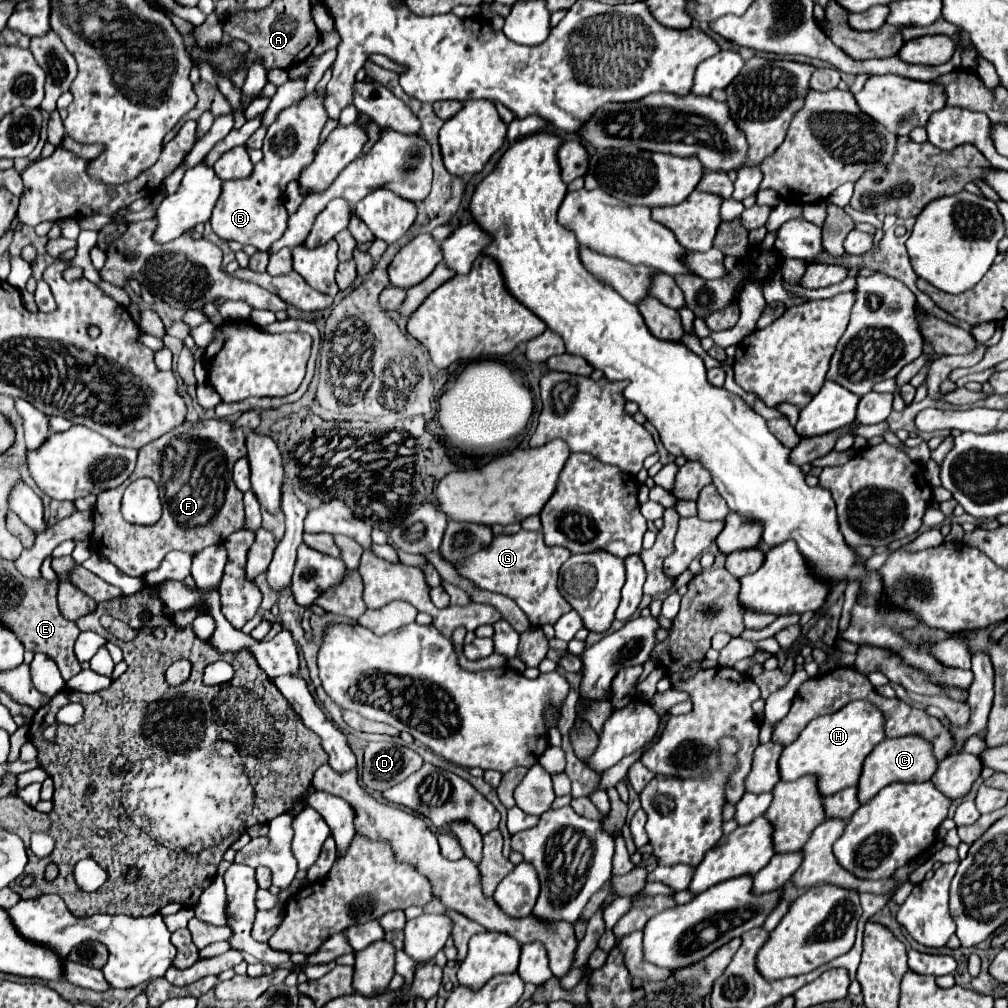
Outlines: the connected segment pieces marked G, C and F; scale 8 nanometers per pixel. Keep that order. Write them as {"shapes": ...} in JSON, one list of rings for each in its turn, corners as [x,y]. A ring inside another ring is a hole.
{"shapes":[[[[520,530],[512,536],[496,536],[492,544],[472,558],[466,560],[466,566],[460,566],[458,572],[472,580],[478,588],[504,594],[512,598],[530,618],[532,626],[540,628],[542,624],[556,624],[556,620],[570,612],[572,606],[562,598],[556,580],[560,566],[570,558],[570,552],[560,546],[546,546],[544,534]]],[[[902,736],[894,740],[882,740],[864,760],[864,768],[858,782],[858,802],[864,804],[874,798],[884,786],[892,782],[926,782],[936,772],[938,762],[932,754],[932,746],[920,736]]],[[[200,420],[198,424],[190,424],[184,430],[182,428],[174,430],[170,434],[146,444],[138,452],[136,470],[132,472],[132,476],[118,488],[98,494],[96,506],[92,510],[94,532],[92,532],[90,546],[92,546],[94,554],[108,558],[114,566],[118,566],[128,576],[142,576],[144,572],[150,572],[152,568],[156,568],[162,562],[162,556],[166,556],[166,552],[170,552],[170,550],[200,552],[202,548],[206,548],[210,544],[224,542],[232,532],[242,530],[246,524],[242,492],[236,488],[236,484],[232,484],[232,468],[234,468],[236,460],[242,456],[246,456],[244,432],[242,432],[242,428],[236,428],[234,424],[230,424],[226,420]],[[144,476],[152,478],[154,484],[160,488],[160,500],[162,500],[162,508],[164,508],[162,518],[152,526],[128,524],[120,514],[120,500],[122,500],[124,488],[130,482],[134,482],[136,478],[144,478]]]]}

